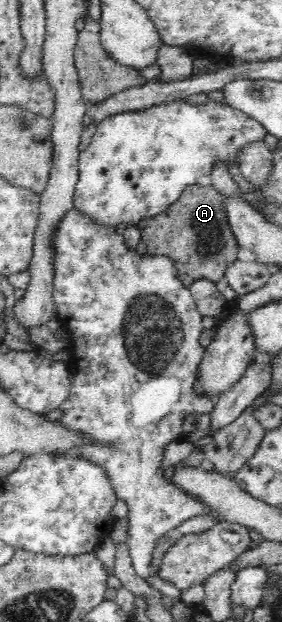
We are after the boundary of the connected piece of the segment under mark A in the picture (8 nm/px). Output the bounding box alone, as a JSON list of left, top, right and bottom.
[138,181,239,287]

